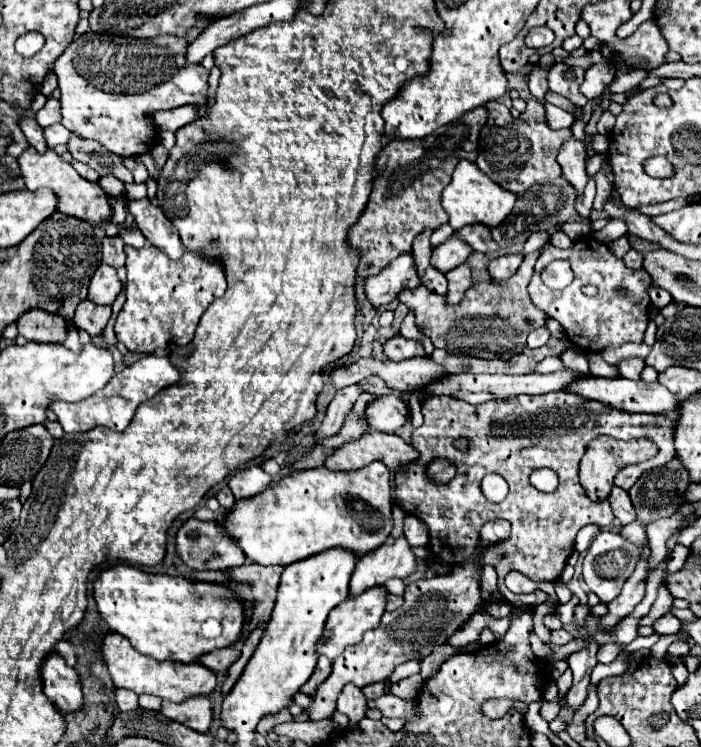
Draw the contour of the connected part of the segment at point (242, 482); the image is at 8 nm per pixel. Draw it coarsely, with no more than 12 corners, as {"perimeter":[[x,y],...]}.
{"perimeter":[[259,466],[229,480],[235,500],[263,492],[271,482]]}

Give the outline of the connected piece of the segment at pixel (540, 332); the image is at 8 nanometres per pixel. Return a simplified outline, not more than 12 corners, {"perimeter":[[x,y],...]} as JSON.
{"perimeter":[[537,328],[527,338],[529,348],[539,348],[547,344],[549,330]]}

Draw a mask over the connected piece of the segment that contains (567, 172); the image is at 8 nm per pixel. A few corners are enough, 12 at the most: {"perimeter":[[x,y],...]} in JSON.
{"perimeter":[[585,142],[561,144],[557,162],[563,178],[581,194],[587,184]]}

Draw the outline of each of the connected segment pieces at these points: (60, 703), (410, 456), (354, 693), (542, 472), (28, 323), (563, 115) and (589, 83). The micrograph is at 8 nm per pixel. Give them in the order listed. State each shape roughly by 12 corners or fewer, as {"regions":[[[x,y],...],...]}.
{"regions":[[[51,654],[41,666],[43,692],[61,712],[83,710],[75,668]],[[369,428],[327,458],[329,470],[379,460],[397,474],[419,452],[397,434]],[[345,684],[337,710],[355,728],[367,710],[367,698],[355,684]],[[549,468],[535,470],[532,486],[552,492],[559,484],[557,474]],[[47,312],[21,316],[17,328],[29,342],[63,344],[67,320]],[[544,103],[551,129],[570,128],[574,117],[561,108]],[[609,62],[585,72],[579,90],[589,100],[611,84],[615,68]]]}

